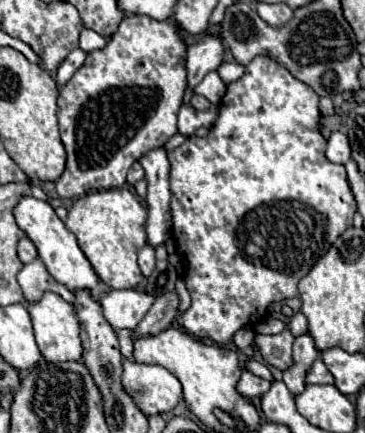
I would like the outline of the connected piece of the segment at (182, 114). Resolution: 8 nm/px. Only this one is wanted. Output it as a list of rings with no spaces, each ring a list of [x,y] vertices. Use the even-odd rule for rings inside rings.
[[[184,103],[178,111],[178,133],[192,135],[198,127],[210,127],[216,119],[216,113],[196,113],[190,103]]]

